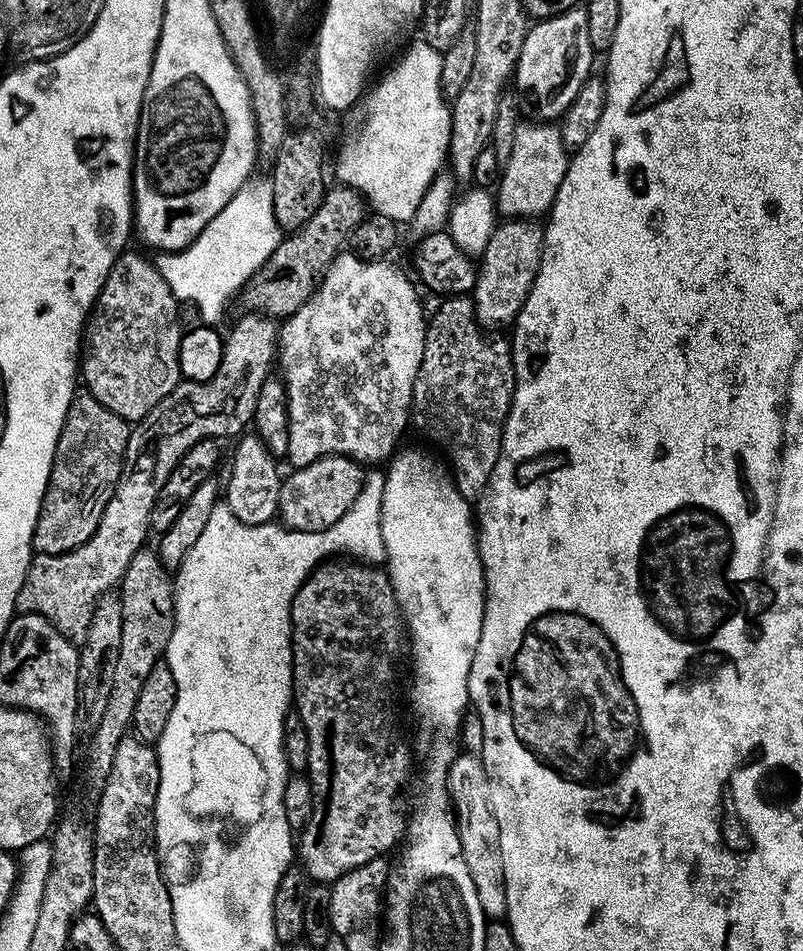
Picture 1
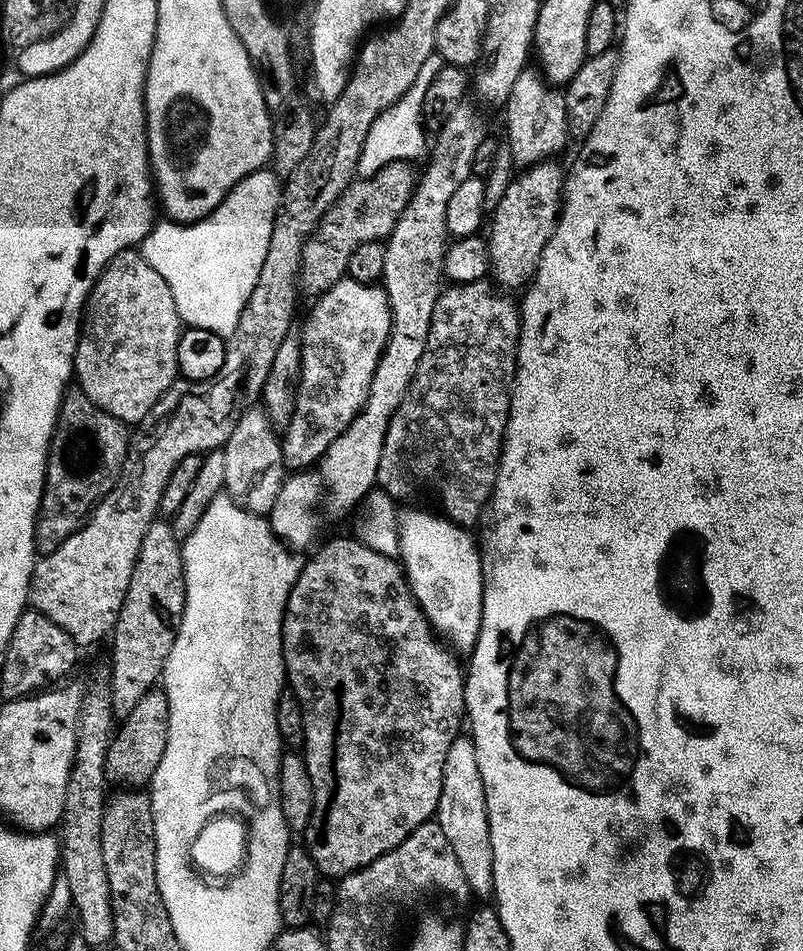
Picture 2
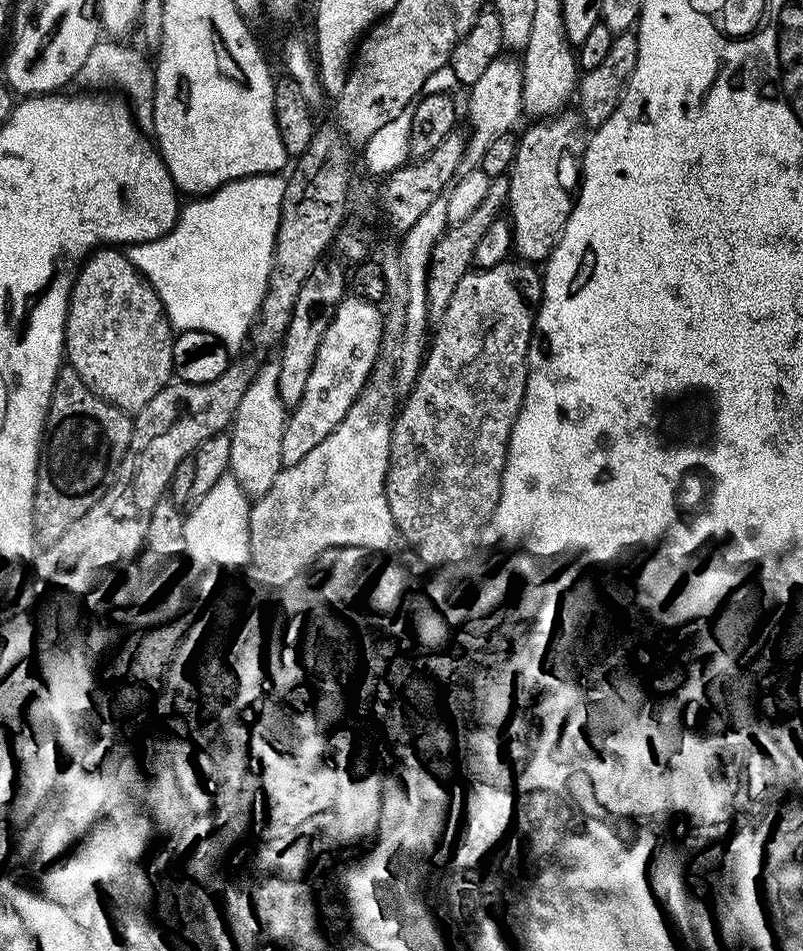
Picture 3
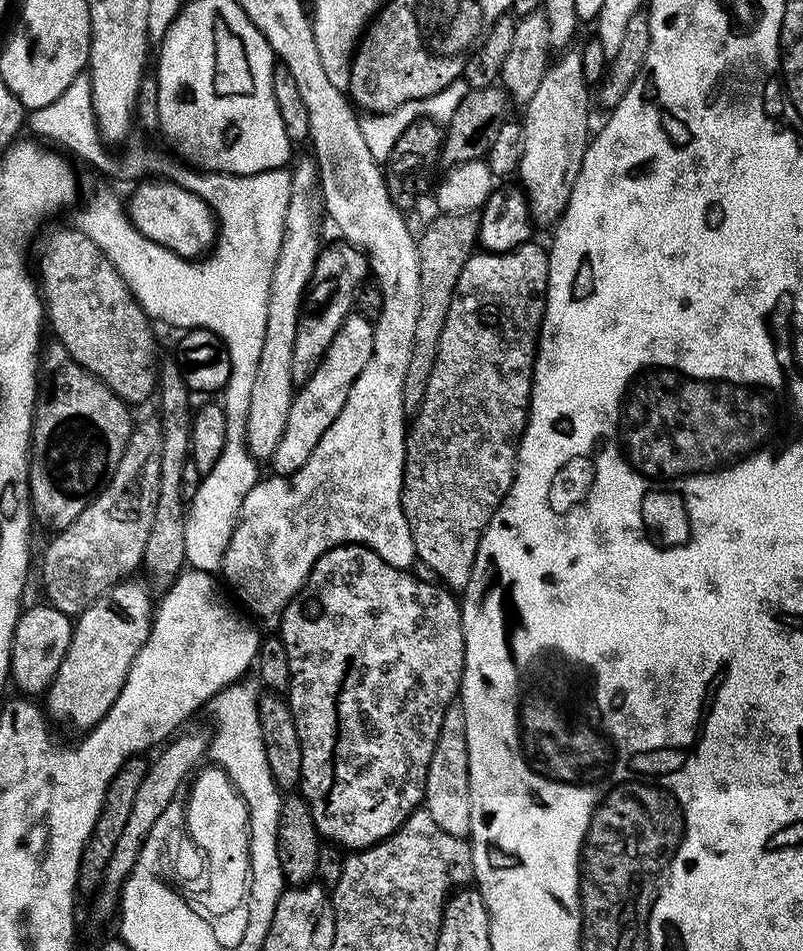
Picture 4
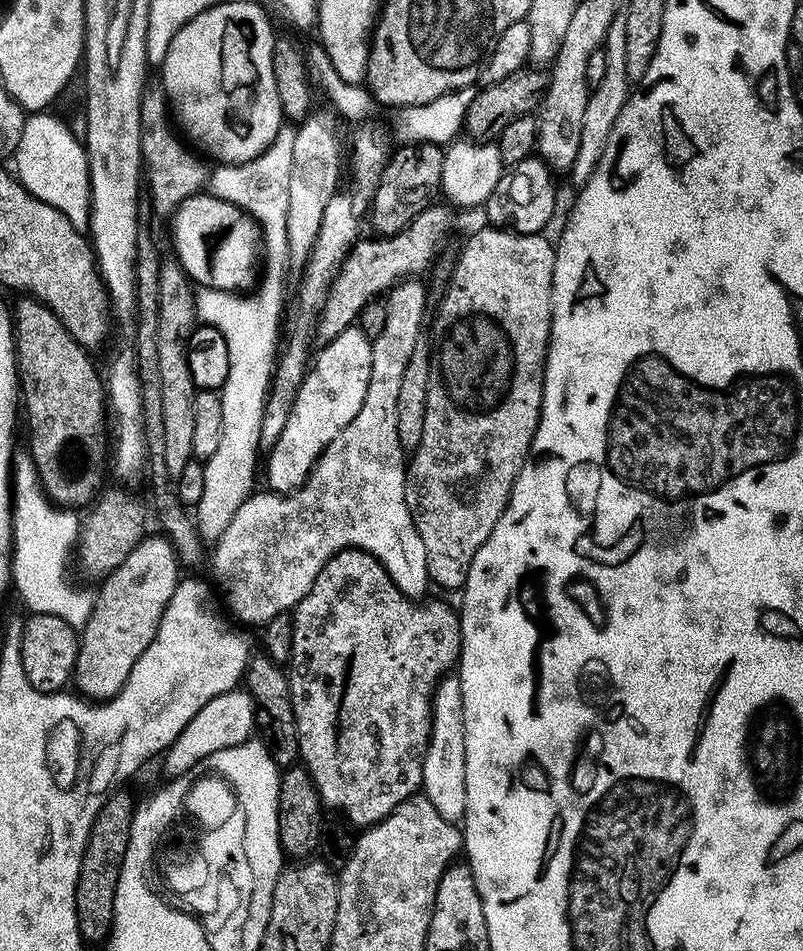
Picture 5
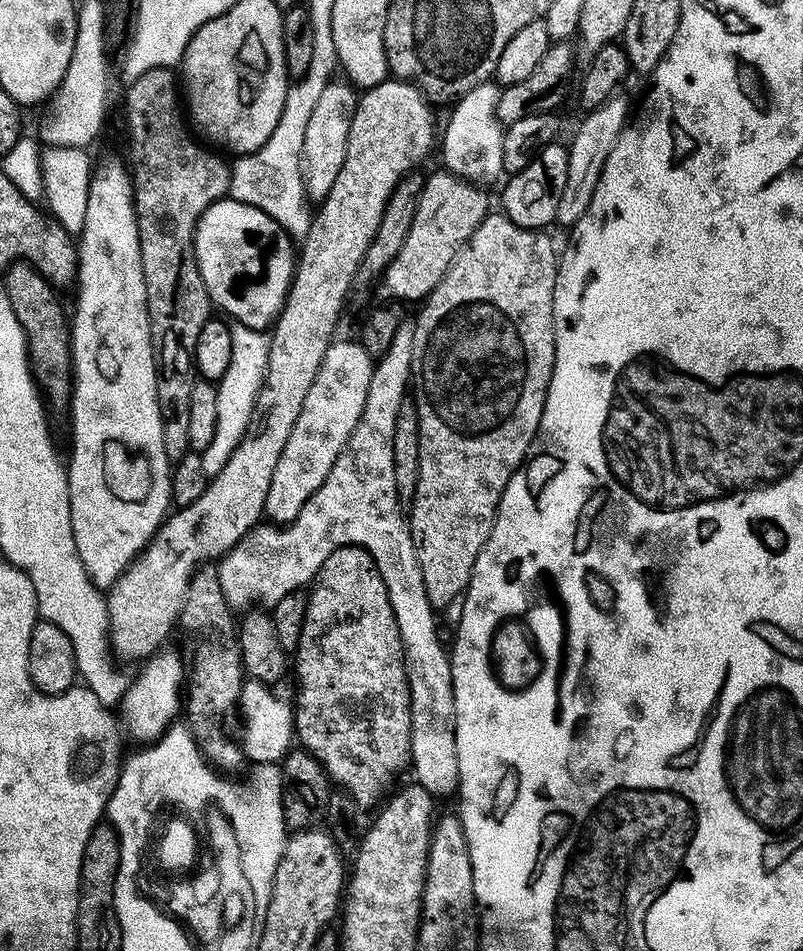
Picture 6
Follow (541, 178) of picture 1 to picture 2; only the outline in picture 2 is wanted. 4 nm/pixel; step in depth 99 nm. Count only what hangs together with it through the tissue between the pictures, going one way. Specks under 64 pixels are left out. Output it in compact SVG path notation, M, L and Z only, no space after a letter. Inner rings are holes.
M529 66L522 74L518 74L510 98L502 105L503 112L504 124L508 127L506 142L510 146L512 163L521 169L531 168L534 164L541 164L544 160L553 159L557 155L555 152L562 151L567 146L568 140L570 141L564 93L559 87L549 84L535 67Z

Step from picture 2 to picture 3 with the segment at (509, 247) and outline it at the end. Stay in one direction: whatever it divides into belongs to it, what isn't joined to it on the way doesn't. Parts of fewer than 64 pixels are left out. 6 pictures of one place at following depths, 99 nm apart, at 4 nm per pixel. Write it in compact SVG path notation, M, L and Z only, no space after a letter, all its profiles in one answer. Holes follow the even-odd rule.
M561 110L555 116L537 119L524 133L519 133L516 157L508 178L506 216L512 226L512 246L524 262L547 261L548 255L564 233L572 213L573 193L568 184L580 179L584 159L586 129L575 111Z

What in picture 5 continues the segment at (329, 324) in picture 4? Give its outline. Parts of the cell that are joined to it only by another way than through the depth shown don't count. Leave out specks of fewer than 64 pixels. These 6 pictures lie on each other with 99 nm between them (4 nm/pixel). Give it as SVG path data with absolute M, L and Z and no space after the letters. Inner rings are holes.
M433 202L426 210L422 210L422 214L418 214L414 223L406 226L406 230L387 238L357 240L329 286L320 313L314 318L315 343L323 346L334 342L342 330L357 323L359 312L368 303L383 297L399 281L419 277L419 272L427 273L437 259L436 251L439 250L440 243L447 238L448 231L452 228L451 211L453 212L451 207Z

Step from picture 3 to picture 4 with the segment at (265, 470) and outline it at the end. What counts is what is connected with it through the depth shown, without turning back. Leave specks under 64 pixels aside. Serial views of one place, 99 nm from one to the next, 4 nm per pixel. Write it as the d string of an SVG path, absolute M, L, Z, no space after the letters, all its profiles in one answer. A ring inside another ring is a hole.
M311 159L308 160L291 169L292 193L286 206L284 237L268 287L270 298L266 306L266 334L262 338L262 358L258 362L258 375L254 378L254 391L250 394L250 414L246 418L244 435L248 453L257 462L271 461L274 450L278 450L278 441L282 439L282 430L286 430L286 418L290 414L294 395L294 385L290 378L294 337L298 331L298 318L304 301L304 292L314 274L316 259L322 247L322 239L320 240L322 197L317 191L318 168Z

